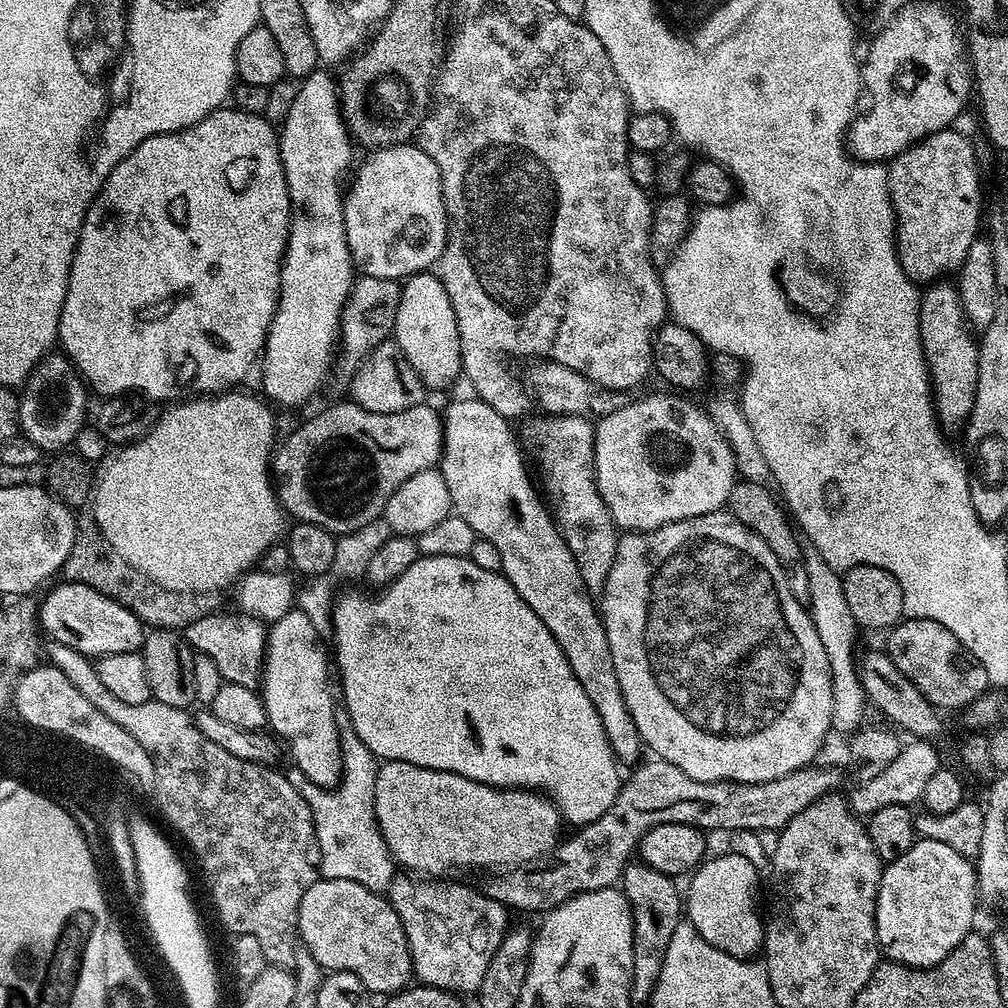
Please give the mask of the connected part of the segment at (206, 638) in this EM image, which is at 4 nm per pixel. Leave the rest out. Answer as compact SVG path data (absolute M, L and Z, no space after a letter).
M217 610L208 616L198 618L182 635L192 651L208 656L218 666L218 674L229 684L250 686L259 689L264 674L264 655L268 649L268 628L257 616L246 616L239 611Z

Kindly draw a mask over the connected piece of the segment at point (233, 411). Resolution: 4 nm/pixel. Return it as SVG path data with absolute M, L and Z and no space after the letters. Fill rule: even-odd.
M229 390L219 393L215 398L189 398L165 407L168 409L165 412L163 409L157 415L155 426L145 436L121 447L119 449L120 457L108 469L103 469L99 473L104 484L97 484L100 487L100 497L96 498L96 516L100 516L100 524L104 524L104 532L108 532L108 540L112 540L116 544L116 548L119 548L128 560L136 564L136 567L142 568L144 572L148 572L150 576L154 576L156 580L160 580L161 584L167 584L170 588L223 587L226 590L231 589L259 561L263 553L281 539L282 509L276 498L273 481L270 479L270 461L274 455L274 445L278 440L276 420L272 417L271 412L273 409L259 395L257 395L258 397L247 396L246 393L240 391Z

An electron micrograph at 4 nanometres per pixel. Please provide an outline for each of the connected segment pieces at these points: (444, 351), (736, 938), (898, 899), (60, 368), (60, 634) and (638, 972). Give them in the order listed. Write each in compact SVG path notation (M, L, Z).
M431 271L419 272L403 281L392 336L394 343L406 354L410 366L414 366L422 378L425 389L448 388L456 379L461 379L458 322L450 294L446 294L446 286L439 275Z
M724 852L721 856L716 856L711 860L711 858L705 859L701 863L700 867L696 869L695 872L691 873L690 879L692 880L688 884L688 892L686 888L686 920L687 923L694 926L694 930L698 930L698 934L702 934L702 938L706 938L706 942L710 942L710 946L714 946L718 950L722 950L726 954L731 956L739 956L741 958L752 958L761 951L764 942L764 926L765 921L762 919L762 912L760 916L760 900L756 895L760 892L760 876L756 873L756 868L747 860L744 856L739 856L736 852Z
M917 839L916 844L910 846L910 850L906 850L906 854L902 854L902 858L887 861L880 874L880 889L876 899L876 940L880 943L881 957L893 964L905 964L911 968L932 968L948 957L954 950L954 946L958 946L958 942L962 942L962 938L966 938L968 933L973 931L975 924L972 923L976 920L976 904L978 905L978 889L973 861L969 857L958 854L958 850L950 850L950 846L945 846L942 842Z
M45 356L37 364L31 374L30 383L19 397L19 431L41 453L60 454L71 449L76 443L80 428L86 424L84 411L88 408L88 396L90 397L89 389L76 371L76 365L67 356Z
M60 582L57 588L51 588L43 593L44 601L41 599L38 604L38 624L48 640L62 642L62 646L74 646L74 650L90 658L140 651L146 625L125 604L112 600L89 584Z
M629 862L624 867L622 891L632 909L632 1002L647 1005L654 994L662 962L666 962L666 946L674 938L674 930L682 923L682 892L676 889L677 881L643 862Z

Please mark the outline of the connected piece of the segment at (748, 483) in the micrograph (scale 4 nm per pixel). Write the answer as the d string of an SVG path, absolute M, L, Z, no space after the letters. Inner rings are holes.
M741 479L730 490L726 508L734 518L738 518L738 522L742 522L747 528L754 530L754 534L758 534L758 538L762 538L762 542L766 542L766 546L770 546L770 550L774 550L774 558L778 558L778 562L788 573L790 594L794 594L798 603L807 605L810 598L810 581L806 578L806 566L802 558L802 540L785 505L778 499L777 493L773 489L772 493L770 489L772 488L768 484L755 484L752 480Z

